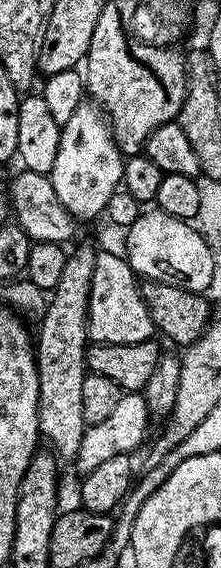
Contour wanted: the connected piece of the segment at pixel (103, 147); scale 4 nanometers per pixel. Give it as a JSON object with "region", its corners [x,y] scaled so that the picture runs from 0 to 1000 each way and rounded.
{"region":[[[371,180],[267,229],[276,250],[258,257],[258,278],[222,305],[240,335],[276,363],[344,389],[462,382],[484,371],[493,349],[557,322],[561,273],[502,241],[502,220],[484,217],[452,188],[425,180]]]}

